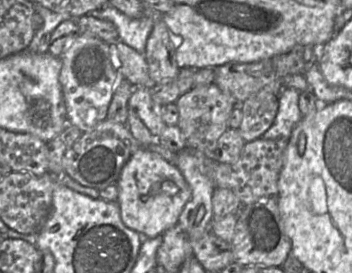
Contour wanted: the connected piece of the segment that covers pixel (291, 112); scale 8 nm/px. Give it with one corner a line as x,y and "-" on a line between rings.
285,88
280,93
275,119
262,138
276,140
290,137
293,128
303,117
298,106
299,94
295,88

